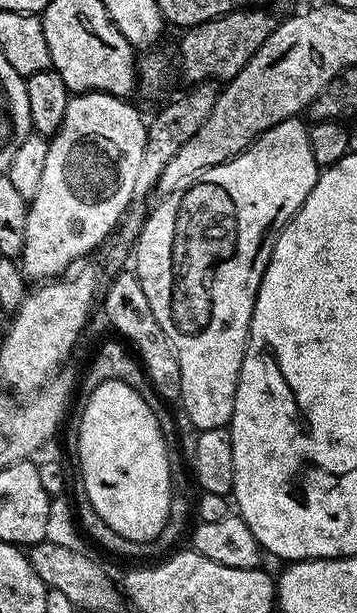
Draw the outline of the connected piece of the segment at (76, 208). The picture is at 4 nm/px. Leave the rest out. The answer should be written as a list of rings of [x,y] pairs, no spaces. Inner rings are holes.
[[[97,92],[74,94],[71,97],[68,109],[64,111],[64,124],[60,124],[50,139],[40,189],[29,202],[28,228],[24,235],[20,267],[31,283],[38,284],[65,275],[73,258],[82,258],[92,253],[117,231],[122,215],[132,200],[132,188],[136,184],[140,160],[144,160],[146,143],[147,119],[142,119],[141,112],[132,103],[125,98]]]

